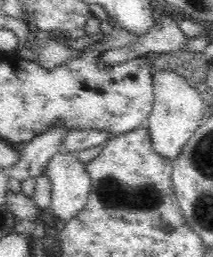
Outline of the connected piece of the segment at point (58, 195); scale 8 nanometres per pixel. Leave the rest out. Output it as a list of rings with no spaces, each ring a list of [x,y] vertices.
[[[60,151],[46,167],[50,176],[51,208],[65,222],[78,215],[90,193],[90,176],[84,163],[70,153]]]

